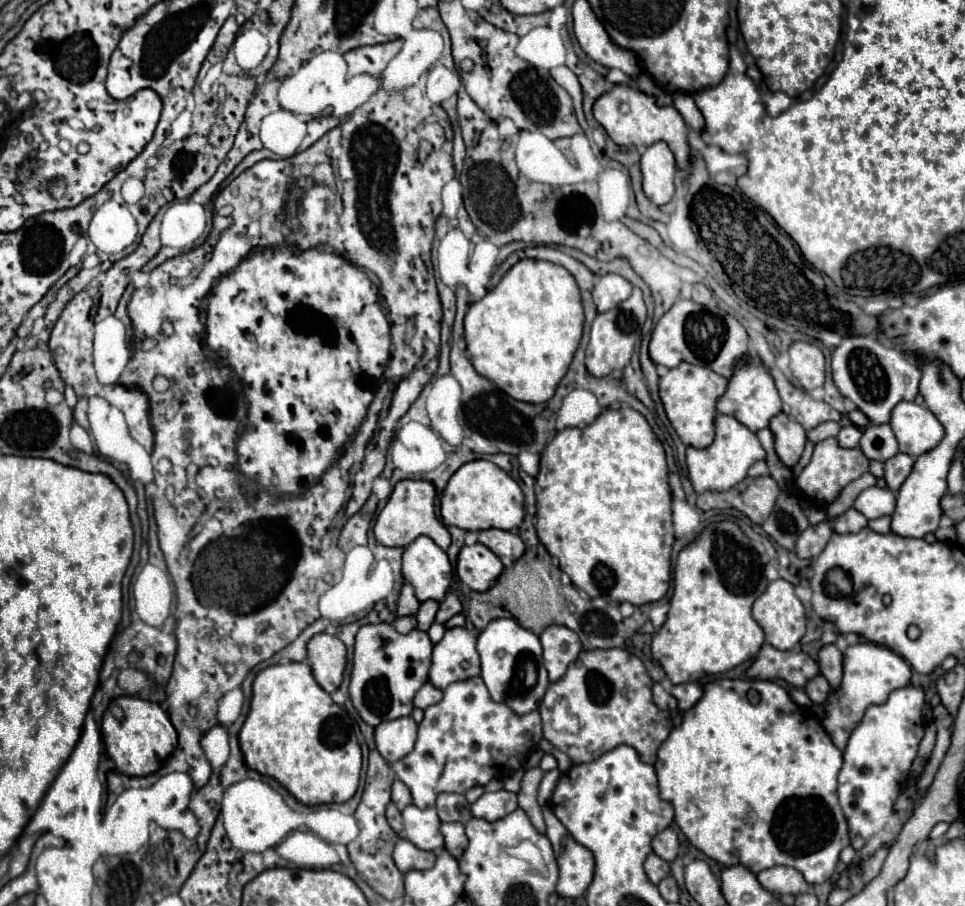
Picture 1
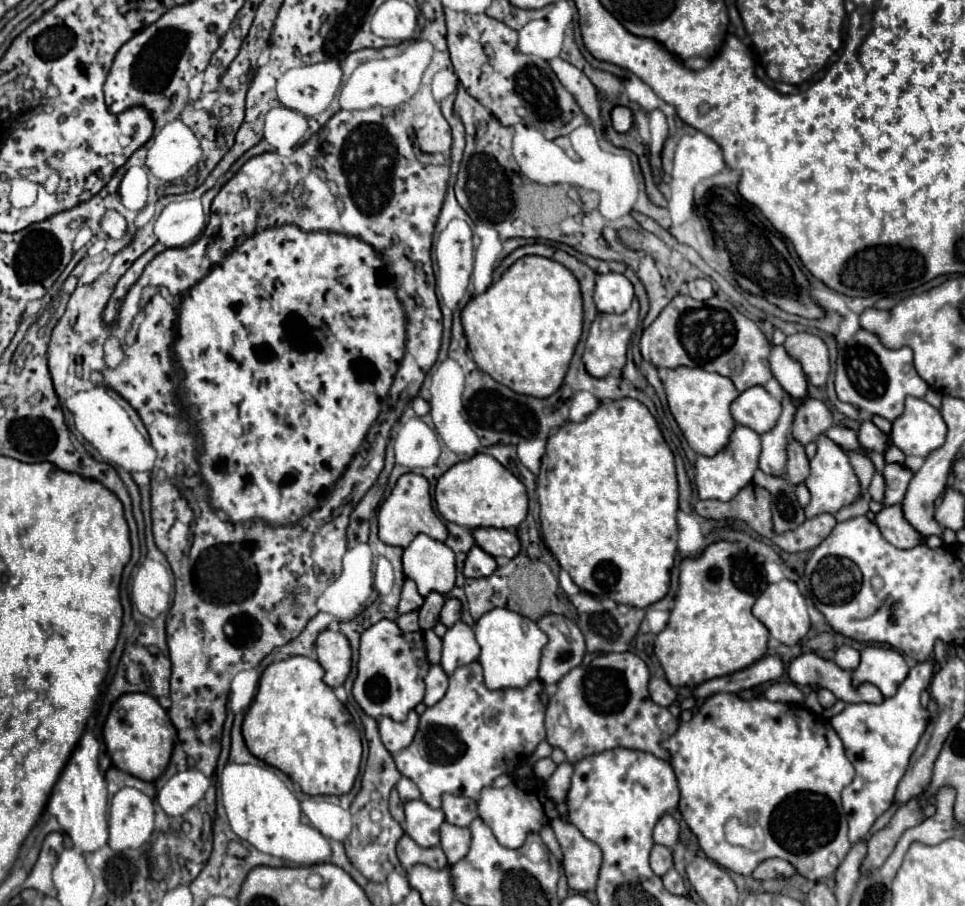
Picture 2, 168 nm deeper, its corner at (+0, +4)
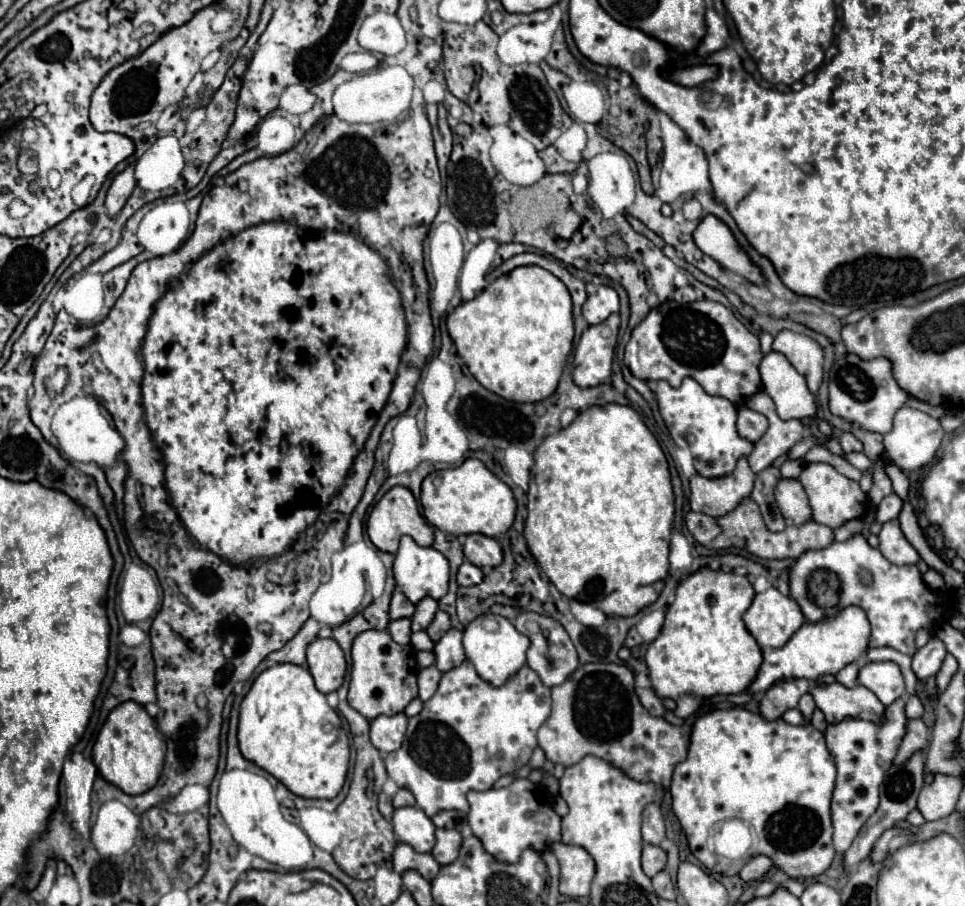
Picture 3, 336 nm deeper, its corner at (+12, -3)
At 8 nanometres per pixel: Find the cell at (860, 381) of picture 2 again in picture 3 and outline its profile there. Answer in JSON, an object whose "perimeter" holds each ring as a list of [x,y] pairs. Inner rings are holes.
{"perimeter":[[[845,354],[835,360],[829,372],[829,410],[849,422],[859,424],[865,430],[887,434],[893,428],[893,414],[909,402],[909,394],[897,384],[893,366],[887,358],[861,360],[855,354]]]}

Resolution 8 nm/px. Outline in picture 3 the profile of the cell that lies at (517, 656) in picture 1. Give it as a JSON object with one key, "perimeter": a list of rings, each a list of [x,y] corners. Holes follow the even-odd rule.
{"perimeter":[[[483,614],[463,630],[463,648],[465,648],[467,660],[475,666],[477,674],[491,686],[503,686],[513,674],[517,674],[525,666],[525,654],[529,646],[531,646],[531,640],[523,636],[507,618],[497,614]]]}

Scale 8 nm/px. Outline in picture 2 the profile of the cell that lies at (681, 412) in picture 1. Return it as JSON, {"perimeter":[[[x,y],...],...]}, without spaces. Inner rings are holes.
{"perimeter":[[[677,367],[667,371],[665,393],[669,401],[669,409],[679,423],[679,429],[687,437],[689,447],[705,457],[713,457],[727,449],[727,441],[735,431],[737,423],[731,415],[731,403],[739,397],[739,391],[731,383],[731,379],[721,377],[719,373],[709,373],[703,369],[687,369]]]}

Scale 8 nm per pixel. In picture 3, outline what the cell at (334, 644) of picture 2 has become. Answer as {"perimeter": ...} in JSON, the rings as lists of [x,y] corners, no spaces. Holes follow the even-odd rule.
{"perimeter":[[[317,638],[309,644],[307,664],[319,692],[329,694],[343,684],[347,664],[343,658],[343,650],[333,638],[327,638],[327,640]]]}

